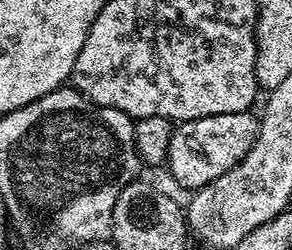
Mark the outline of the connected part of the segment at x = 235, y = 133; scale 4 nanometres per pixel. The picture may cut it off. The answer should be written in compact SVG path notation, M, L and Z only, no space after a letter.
M242 110L178 123L171 134L166 169L176 180L209 178L213 181L225 176L225 172L234 168L251 151L259 136L259 118L253 115Z

